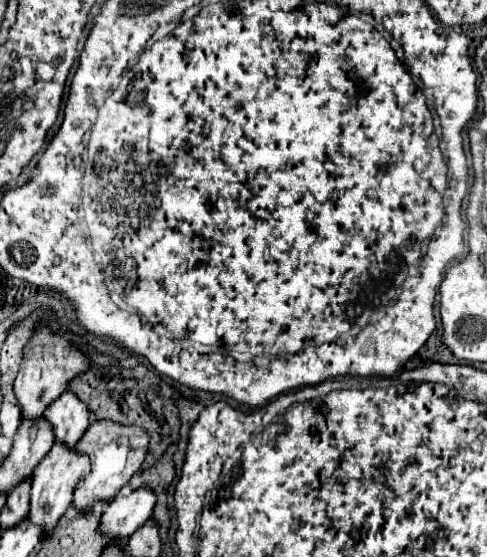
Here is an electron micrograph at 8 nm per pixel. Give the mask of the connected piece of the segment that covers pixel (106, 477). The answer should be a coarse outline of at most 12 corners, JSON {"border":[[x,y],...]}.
{"border":[[93,420],[77,450],[91,470],[77,510],[109,502],[141,468],[149,434]]}

